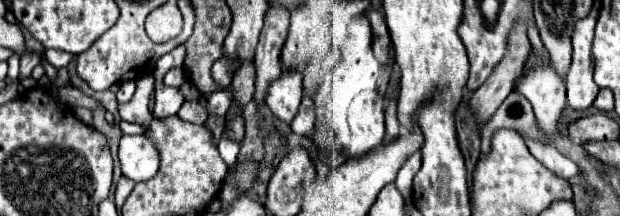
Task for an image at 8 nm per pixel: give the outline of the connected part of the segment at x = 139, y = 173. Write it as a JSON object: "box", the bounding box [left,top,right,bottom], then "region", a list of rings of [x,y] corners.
{"box":[119,136,159,182],"region":[[[123,136],[119,144],[119,162],[125,178],[143,182],[157,174],[159,154],[145,136]]]}

